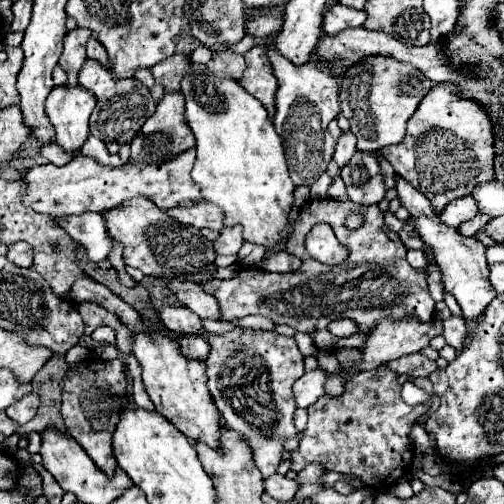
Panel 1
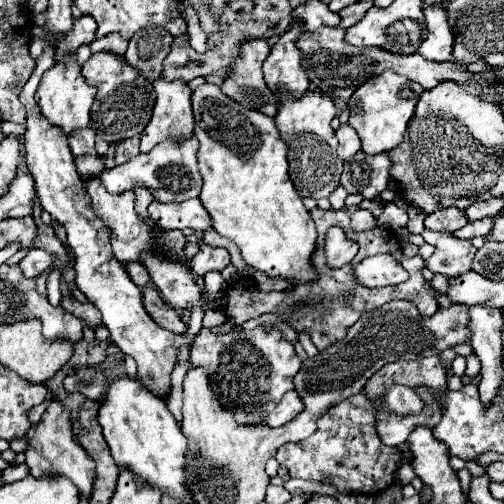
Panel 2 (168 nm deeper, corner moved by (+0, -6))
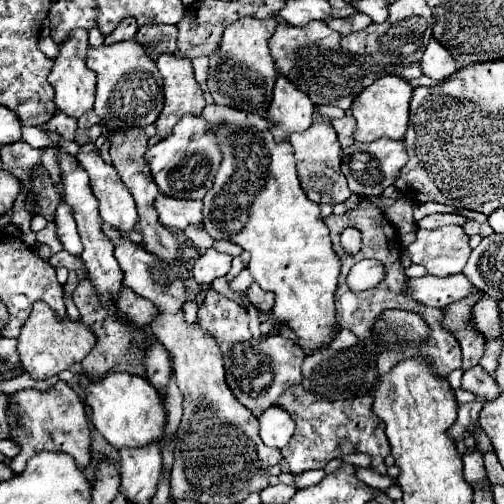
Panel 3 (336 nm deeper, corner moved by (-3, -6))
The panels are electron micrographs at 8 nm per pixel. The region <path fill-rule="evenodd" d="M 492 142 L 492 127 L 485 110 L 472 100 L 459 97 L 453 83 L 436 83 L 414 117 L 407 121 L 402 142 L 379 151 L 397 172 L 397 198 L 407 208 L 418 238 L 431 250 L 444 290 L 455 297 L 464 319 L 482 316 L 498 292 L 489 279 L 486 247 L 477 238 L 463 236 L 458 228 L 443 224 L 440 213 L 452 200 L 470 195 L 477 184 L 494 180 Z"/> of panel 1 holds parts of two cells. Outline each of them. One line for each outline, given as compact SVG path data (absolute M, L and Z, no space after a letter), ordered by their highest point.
M436 83L423 98L422 105L406 124L406 133L398 145L379 151L398 176L407 180L441 213L449 202L468 196L477 184L494 180L493 134L489 117L479 104L461 98L453 83Z
M395 176L395 190L401 206L407 208L415 224L418 238L431 250L434 265L441 272L444 290L455 297L457 304L461 306L464 319L476 319L482 316L489 303L498 295L489 279L490 265L486 260L486 247L477 238L463 236L458 228L443 224L440 213L431 207L429 198L408 184L405 178Z

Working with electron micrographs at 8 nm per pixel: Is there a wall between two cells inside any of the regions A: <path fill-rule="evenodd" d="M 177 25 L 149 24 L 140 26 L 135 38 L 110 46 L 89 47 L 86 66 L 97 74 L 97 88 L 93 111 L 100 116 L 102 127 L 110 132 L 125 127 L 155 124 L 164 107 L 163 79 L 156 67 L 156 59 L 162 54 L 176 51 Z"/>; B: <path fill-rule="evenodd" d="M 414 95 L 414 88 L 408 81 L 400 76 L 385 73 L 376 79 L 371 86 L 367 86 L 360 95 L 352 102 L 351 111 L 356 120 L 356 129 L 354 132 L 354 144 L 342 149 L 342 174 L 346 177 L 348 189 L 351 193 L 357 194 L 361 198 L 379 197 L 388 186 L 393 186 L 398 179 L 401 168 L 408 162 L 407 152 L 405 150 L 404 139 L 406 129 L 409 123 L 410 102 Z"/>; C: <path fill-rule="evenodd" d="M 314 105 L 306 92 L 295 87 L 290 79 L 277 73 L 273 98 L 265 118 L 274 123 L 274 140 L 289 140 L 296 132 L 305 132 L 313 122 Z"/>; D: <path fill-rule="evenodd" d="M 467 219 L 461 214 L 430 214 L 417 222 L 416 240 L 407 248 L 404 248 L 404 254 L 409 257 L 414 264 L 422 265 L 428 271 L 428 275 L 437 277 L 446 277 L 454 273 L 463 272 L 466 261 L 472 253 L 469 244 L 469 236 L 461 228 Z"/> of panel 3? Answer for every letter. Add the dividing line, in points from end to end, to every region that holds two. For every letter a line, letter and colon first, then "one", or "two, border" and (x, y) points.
A: two, border (133, 39), (144, 49), (154, 60)
B: two, border (401, 140), (381, 138), (369, 143), (354, 141)
C: one
D: two, border (461, 226), (446, 224), (433, 229), (417, 228)

